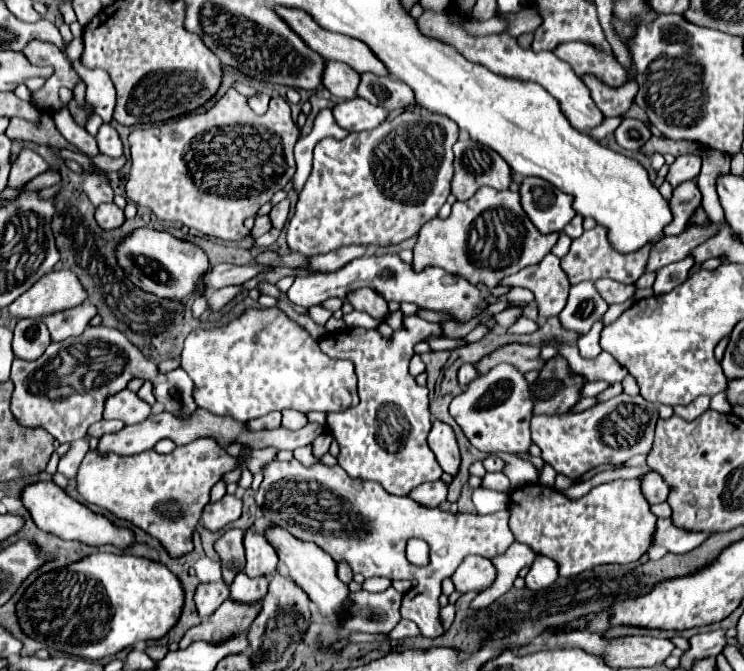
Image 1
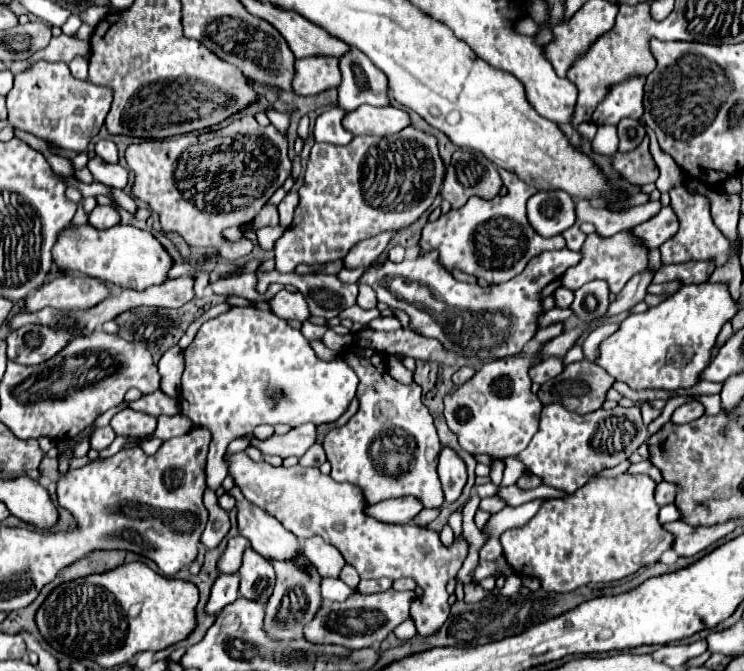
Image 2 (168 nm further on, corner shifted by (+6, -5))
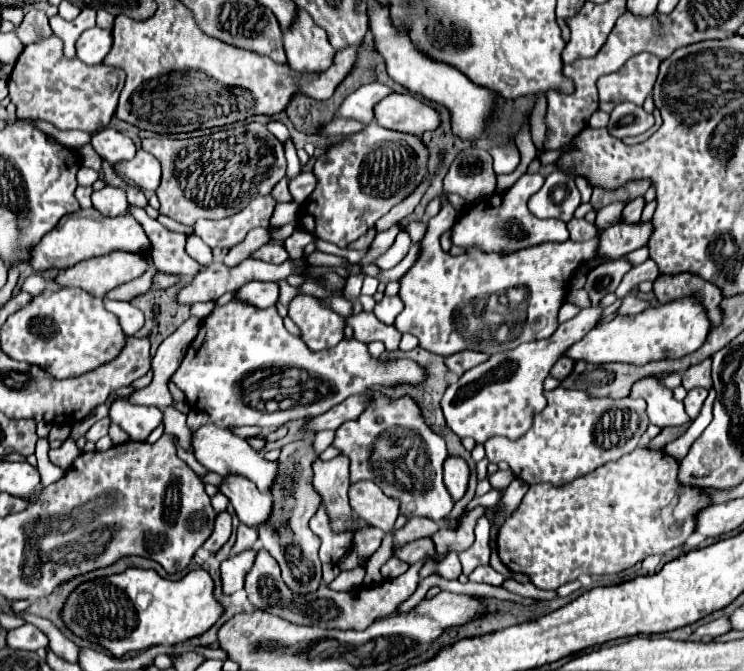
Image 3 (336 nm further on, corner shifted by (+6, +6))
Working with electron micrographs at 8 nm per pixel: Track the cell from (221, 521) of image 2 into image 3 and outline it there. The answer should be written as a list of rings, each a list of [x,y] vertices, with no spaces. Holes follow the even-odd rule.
[[[222,511],[216,515],[216,521],[214,521],[214,531],[212,535],[208,537],[208,541],[204,543],[204,549],[208,551],[218,551],[228,539],[232,533],[232,516],[228,511]]]

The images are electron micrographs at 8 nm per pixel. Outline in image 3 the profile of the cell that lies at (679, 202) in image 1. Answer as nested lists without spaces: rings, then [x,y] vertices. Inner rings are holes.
[[[652,221],[648,223],[624,223],[622,225],[612,225],[608,227],[604,233],[602,233],[602,239],[600,239],[600,247],[598,251],[610,259],[616,259],[616,257],[622,257],[624,253],[630,253],[638,247],[644,247],[646,241],[650,239],[650,233],[654,231],[654,225]]]

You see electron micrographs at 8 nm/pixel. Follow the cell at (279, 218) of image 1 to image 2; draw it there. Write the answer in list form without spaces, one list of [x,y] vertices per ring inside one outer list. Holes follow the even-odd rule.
[[[290,190],[290,192],[286,194],[286,198],[284,198],[284,200],[278,204],[278,210],[280,210],[280,226],[288,228],[288,226],[292,224],[294,210],[296,210],[296,206],[298,206],[298,200],[300,200],[298,192]]]

